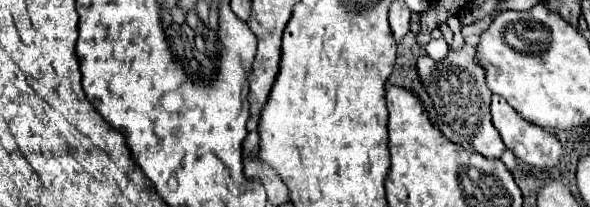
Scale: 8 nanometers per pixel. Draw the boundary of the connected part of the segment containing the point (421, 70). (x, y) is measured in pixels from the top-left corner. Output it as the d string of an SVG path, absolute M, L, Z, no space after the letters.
M462 46L460 50L450 48L448 56L440 62L432 60L428 54L422 54L416 60L416 70L422 86L434 102L440 132L448 140L464 146L466 150L480 152L486 158L500 158L506 146L490 120L492 92L484 82L482 66L474 62L474 46Z

